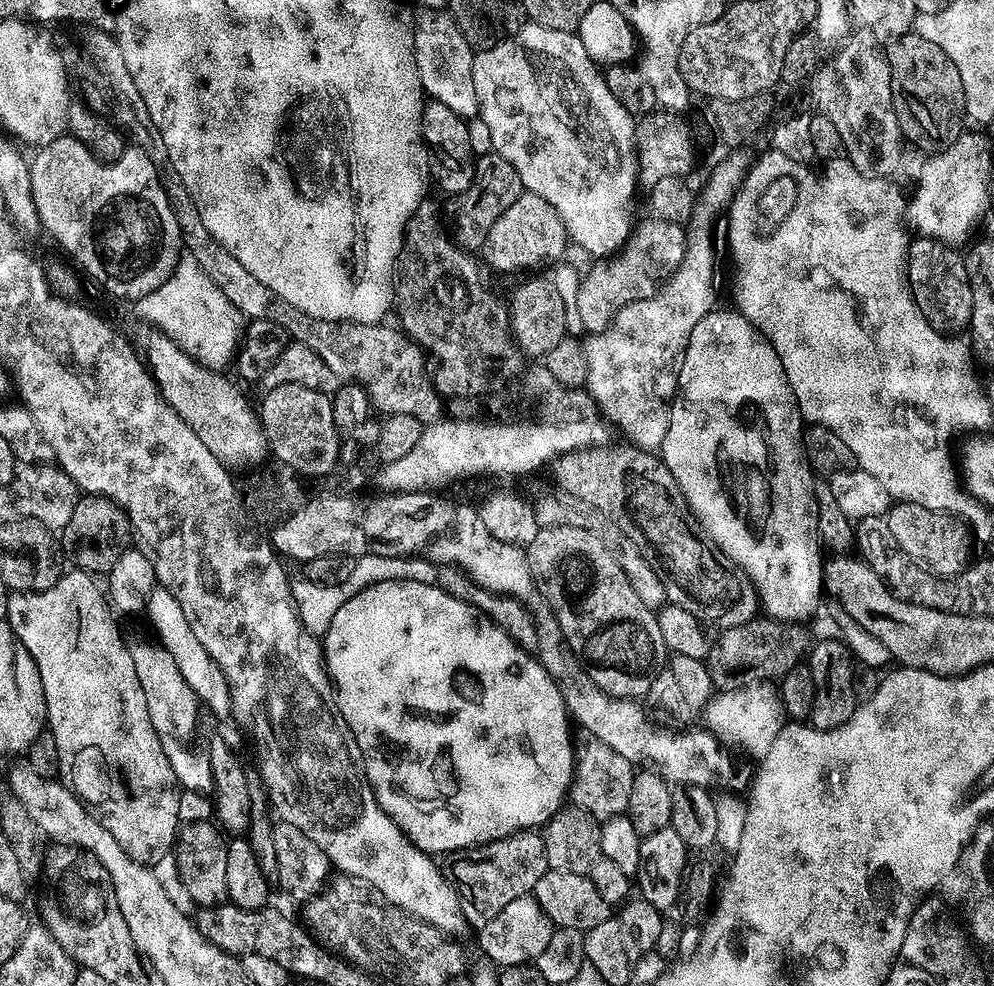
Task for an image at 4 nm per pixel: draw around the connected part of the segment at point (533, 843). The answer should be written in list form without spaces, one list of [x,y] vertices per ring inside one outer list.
[[[521,830],[500,840],[492,840],[489,844],[475,844],[473,848],[451,853],[447,860],[448,882],[460,895],[464,919],[476,930],[486,926],[486,922],[490,922],[502,906],[514,902],[514,898],[529,895],[538,878],[550,870],[543,835],[536,830]]]

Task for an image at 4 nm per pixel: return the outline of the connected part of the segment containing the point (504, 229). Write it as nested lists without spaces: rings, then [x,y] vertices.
[[[527,190],[494,222],[490,230],[490,238],[486,238],[482,249],[483,259],[489,269],[497,268],[500,272],[524,272],[540,270],[543,264],[555,265],[565,259],[564,251],[570,248],[568,231],[558,218],[558,210],[546,202],[546,198],[538,198],[538,194]]]

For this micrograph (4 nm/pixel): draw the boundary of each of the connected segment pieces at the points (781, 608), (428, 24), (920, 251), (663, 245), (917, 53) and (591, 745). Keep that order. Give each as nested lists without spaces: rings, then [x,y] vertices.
[[[713,310],[706,314],[706,318],[702,318],[702,322],[698,322],[698,326],[694,326],[693,332],[690,334],[690,342],[686,346],[684,356],[680,360],[680,369],[676,375],[676,395],[668,409],[668,429],[666,430],[666,438],[662,438],[658,449],[658,455],[661,460],[664,461],[665,466],[670,470],[670,474],[674,474],[674,482],[678,482],[678,486],[682,490],[682,494],[686,498],[686,502],[692,508],[692,512],[700,520],[700,524],[710,534],[710,538],[718,545],[723,552],[725,552],[730,559],[732,559],[745,574],[752,579],[752,584],[756,587],[756,593],[760,597],[763,609],[768,610],[767,615],[774,620],[791,620],[793,622],[807,621],[807,616],[812,616],[816,612],[816,607],[820,604],[820,596],[822,597],[822,583],[823,583],[823,571],[819,568],[818,560],[816,564],[816,548],[819,549],[818,537],[814,531],[816,526],[816,518],[814,515],[814,499],[808,494],[808,482],[804,478],[804,472],[806,473],[806,464],[802,459],[802,417],[800,410],[796,406],[796,400],[792,396],[790,386],[786,382],[784,377],[784,371],[782,366],[778,362],[778,354],[774,354],[774,350],[768,345],[767,340],[756,331],[756,327],[750,323],[746,317],[741,316],[739,313],[733,312],[720,312],[721,310]]]
[[[424,10],[414,20],[414,58],[418,66],[418,78],[425,93],[431,99],[442,102],[459,116],[472,118],[480,111],[478,94],[474,94],[472,57],[474,49],[468,45],[462,30],[458,30],[456,19],[448,10]]]
[[[917,235],[908,245],[908,262],[904,265],[904,275],[908,278],[908,289],[912,292],[914,302],[934,326],[934,330],[945,334],[956,334],[959,328],[967,329],[972,319],[972,291],[968,285],[968,271],[964,265],[964,256],[956,253],[957,249],[951,244],[946,244],[942,240],[933,240],[931,236]]]
[[[647,219],[635,227],[619,254],[613,255],[608,261],[593,263],[596,265],[581,275],[576,320],[588,334],[607,331],[620,310],[639,300],[649,300],[658,291],[658,281],[672,276],[678,270],[688,249],[689,233],[685,225]]]
[[[911,30],[887,41],[886,55],[890,66],[892,109],[901,137],[909,145],[921,148],[924,154],[946,150],[966,128],[962,79],[957,67],[945,51]]]
[[[583,730],[575,733],[574,755],[576,764],[572,767],[571,803],[601,822],[625,815],[630,802],[630,786],[634,786],[636,777],[633,764],[622,758],[622,754],[614,754],[606,742]]]

